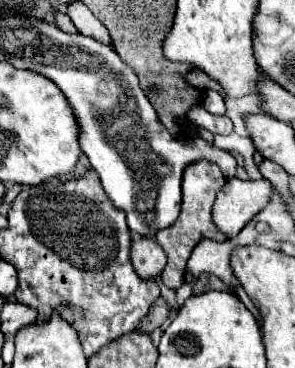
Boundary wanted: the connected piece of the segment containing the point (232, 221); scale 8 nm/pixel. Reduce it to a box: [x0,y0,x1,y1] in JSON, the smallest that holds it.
[212,179,272,237]

